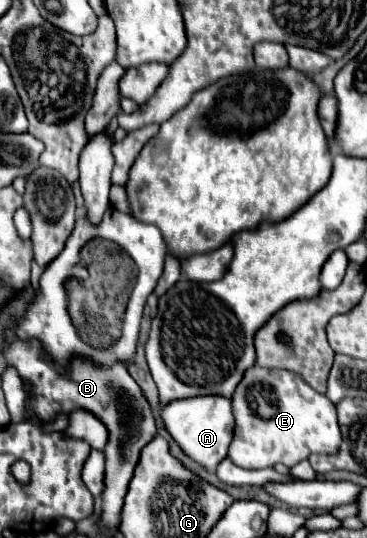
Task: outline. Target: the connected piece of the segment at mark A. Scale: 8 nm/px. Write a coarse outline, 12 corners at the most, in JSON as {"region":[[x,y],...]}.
{"region":[[177,399],[161,415],[191,459],[215,473],[233,441],[231,399]]}

